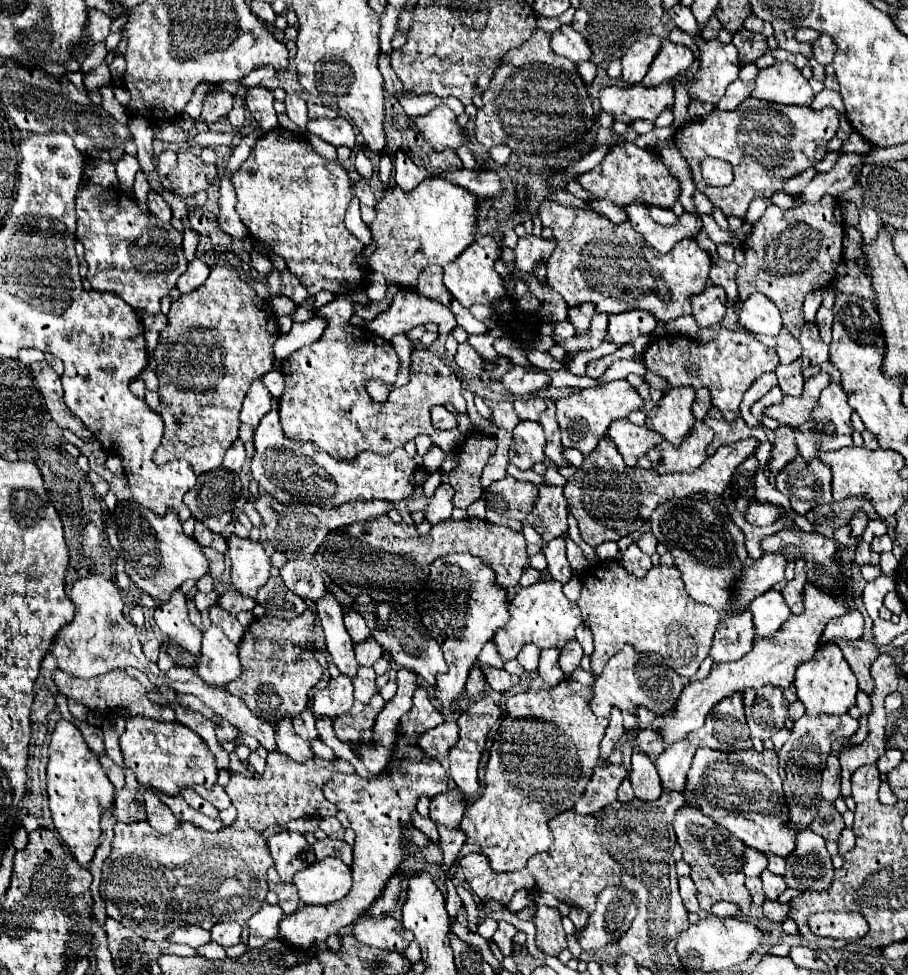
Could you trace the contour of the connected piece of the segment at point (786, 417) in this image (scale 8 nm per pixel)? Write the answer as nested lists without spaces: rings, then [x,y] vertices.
[[[818,373],[816,377],[810,377],[805,380],[804,393],[798,397],[786,395],[778,405],[770,405],[766,407],[764,415],[780,421],[782,425],[792,425],[792,427],[800,427],[802,423],[806,423],[814,411],[814,407],[818,405],[818,400],[822,389],[826,385],[830,385],[830,373]]]

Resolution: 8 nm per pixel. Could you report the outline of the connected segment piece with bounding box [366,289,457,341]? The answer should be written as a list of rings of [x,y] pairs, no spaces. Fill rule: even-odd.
[[[398,289],[390,307],[368,321],[366,327],[390,341],[394,335],[408,333],[410,329],[426,323],[436,323],[440,327],[440,335],[448,335],[457,326],[454,315],[442,303],[426,299],[412,289]]]

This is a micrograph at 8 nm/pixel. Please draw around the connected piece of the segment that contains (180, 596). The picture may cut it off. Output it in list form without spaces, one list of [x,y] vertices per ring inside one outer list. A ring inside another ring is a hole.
[[[176,589],[168,601],[160,603],[154,611],[156,625],[164,635],[178,641],[184,649],[188,649],[194,655],[200,655],[200,639],[202,631],[196,629],[188,619],[186,609],[186,595],[182,589]]]

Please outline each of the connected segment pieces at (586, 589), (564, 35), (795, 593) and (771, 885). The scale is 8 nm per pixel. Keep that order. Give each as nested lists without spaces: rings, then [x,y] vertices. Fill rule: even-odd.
[[[618,561],[594,563],[582,573],[582,595],[578,605],[584,623],[594,635],[594,675],[602,673],[608,659],[628,643],[634,645],[636,651],[660,653],[678,675],[692,679],[710,653],[712,635],[720,623],[720,613],[692,601],[678,569],[666,565],[652,567],[646,577],[634,577]]]
[[[562,25],[558,31],[552,33],[550,49],[562,57],[568,57],[572,63],[590,59],[590,47],[586,39],[580,33],[576,33],[570,25]]]
[[[796,559],[796,569],[794,569],[794,579],[788,581],[788,585],[782,589],[782,597],[786,601],[786,605],[790,607],[792,613],[800,613],[802,611],[802,589],[806,583],[806,571],[804,571],[804,559]]]
[[[764,869],[764,871],[762,871],[760,879],[762,879],[762,883],[764,883],[764,893],[766,893],[766,899],[776,901],[776,899],[778,899],[778,895],[780,895],[780,893],[784,893],[784,889],[786,889],[784,877],[774,875],[774,873],[770,873],[768,869]]]

